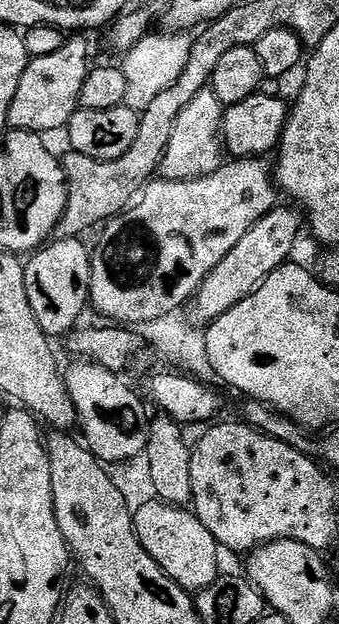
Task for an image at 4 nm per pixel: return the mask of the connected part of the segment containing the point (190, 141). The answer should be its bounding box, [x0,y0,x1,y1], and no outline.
[160,87,224,181]

